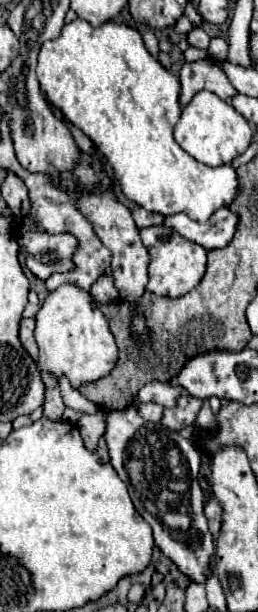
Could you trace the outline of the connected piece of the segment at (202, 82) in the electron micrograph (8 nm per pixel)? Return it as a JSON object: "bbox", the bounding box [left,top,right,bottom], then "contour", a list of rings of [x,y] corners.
{"bbox":[180,59,236,107],"contour":[[[200,59],[194,63],[184,63],[180,71],[180,105],[186,107],[192,97],[200,91],[212,91],[216,93],[222,101],[230,101],[236,95],[236,89],[228,81],[222,65],[218,61],[210,59]]]}

